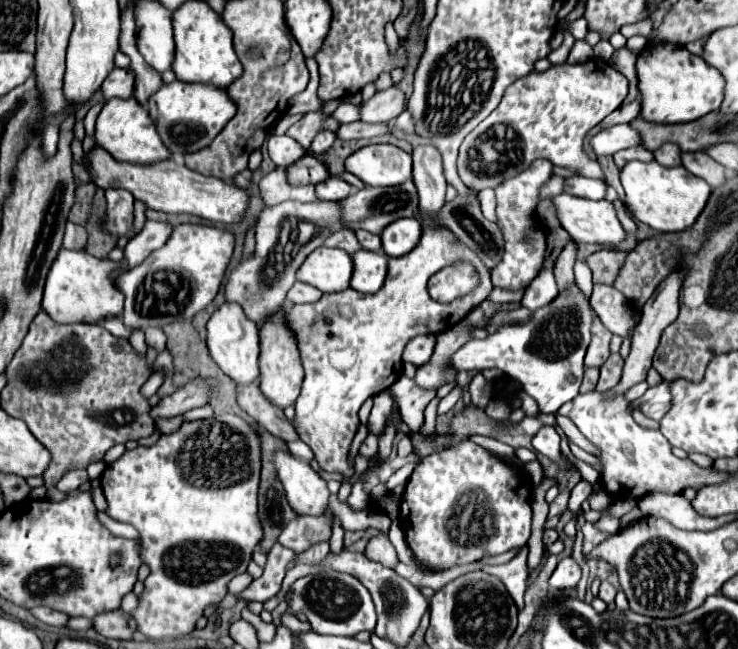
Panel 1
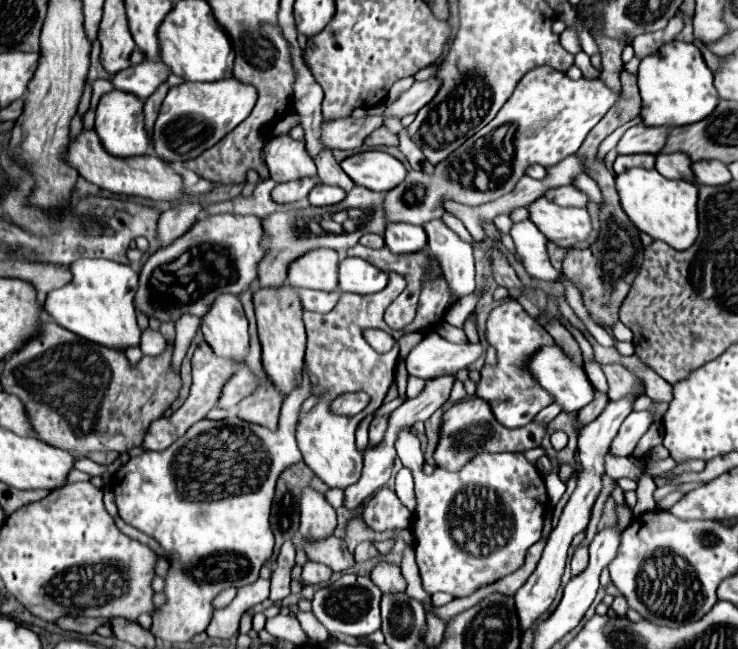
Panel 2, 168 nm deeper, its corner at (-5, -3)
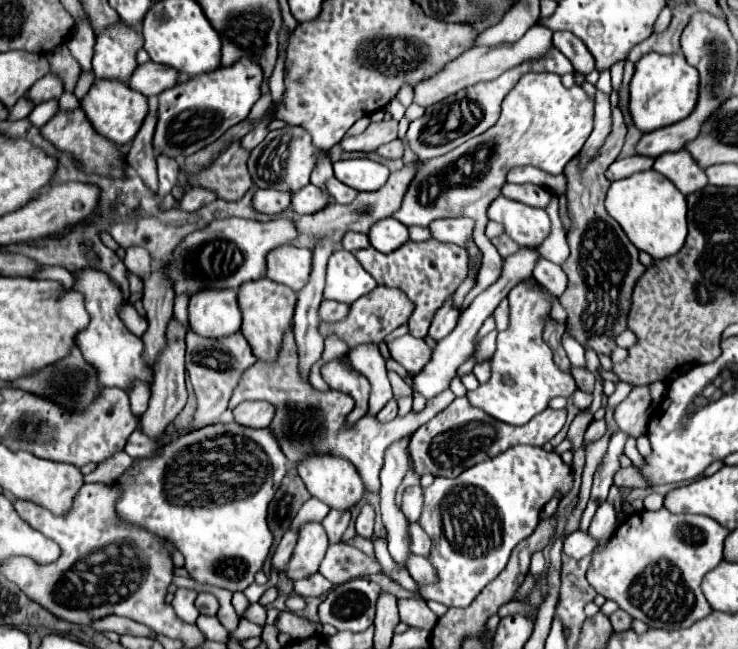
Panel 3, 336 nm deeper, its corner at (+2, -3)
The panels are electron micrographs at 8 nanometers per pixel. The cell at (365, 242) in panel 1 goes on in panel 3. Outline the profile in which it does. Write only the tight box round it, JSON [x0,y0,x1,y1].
[342,232,370,252]

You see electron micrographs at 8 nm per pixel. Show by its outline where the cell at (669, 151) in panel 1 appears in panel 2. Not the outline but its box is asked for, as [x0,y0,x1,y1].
[655,154,695,184]

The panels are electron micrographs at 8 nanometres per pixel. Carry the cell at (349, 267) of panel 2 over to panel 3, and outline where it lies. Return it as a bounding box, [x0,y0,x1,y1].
[324,250,376,304]

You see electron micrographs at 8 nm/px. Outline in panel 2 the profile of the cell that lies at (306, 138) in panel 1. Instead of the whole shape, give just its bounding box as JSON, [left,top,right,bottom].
[323,116,383,150]

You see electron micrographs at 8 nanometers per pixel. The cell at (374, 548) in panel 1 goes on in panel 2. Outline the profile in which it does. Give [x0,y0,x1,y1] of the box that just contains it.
[371,564,407,594]

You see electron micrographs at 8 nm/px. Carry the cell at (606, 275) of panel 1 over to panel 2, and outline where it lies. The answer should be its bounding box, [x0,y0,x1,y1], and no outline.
[563,72,643,328]

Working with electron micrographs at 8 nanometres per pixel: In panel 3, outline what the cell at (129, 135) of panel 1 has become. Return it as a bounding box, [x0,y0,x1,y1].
[80,80,148,146]

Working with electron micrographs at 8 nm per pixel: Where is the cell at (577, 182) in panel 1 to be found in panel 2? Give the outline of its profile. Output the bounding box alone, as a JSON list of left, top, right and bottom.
[543,186,587,208]

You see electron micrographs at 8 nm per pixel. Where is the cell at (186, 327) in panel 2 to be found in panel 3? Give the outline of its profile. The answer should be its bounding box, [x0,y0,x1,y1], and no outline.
[174,296,188,328]

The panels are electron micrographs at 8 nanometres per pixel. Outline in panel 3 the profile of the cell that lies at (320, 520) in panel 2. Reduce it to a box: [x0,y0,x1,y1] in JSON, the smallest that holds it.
[286,522,328,580]

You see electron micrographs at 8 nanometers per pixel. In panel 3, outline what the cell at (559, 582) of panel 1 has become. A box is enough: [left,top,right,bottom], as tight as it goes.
[564,532,598,560]

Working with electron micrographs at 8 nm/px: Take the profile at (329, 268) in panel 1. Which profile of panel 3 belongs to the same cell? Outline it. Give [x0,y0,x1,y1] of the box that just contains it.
[266,246,312,292]

